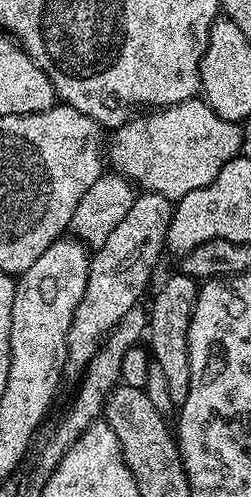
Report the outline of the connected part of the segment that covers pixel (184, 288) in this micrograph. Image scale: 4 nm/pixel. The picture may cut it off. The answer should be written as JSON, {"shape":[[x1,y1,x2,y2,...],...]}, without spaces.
{"shape":[[175,272,172,278,163,282,163,287,149,302,147,334,149,335,149,353,154,365,165,372,169,379,169,392,176,408,185,404,185,396,189,396,189,324,191,314,195,311,195,298,199,294,200,283,182,272]]}

